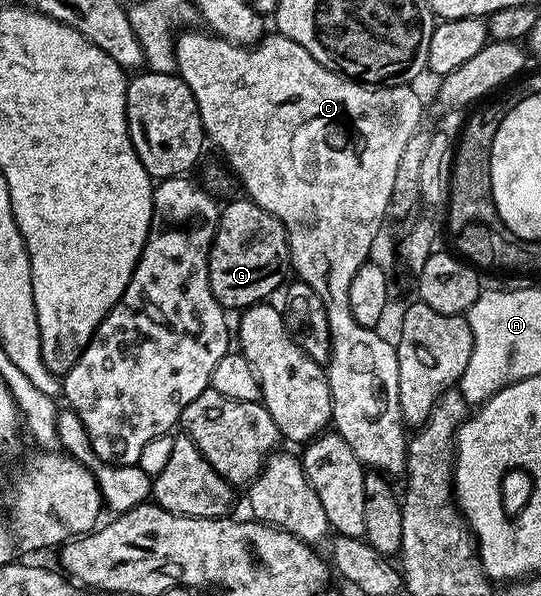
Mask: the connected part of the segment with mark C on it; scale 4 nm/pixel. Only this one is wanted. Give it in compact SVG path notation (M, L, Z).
M185 30L185 32L176 37L175 47L177 50L177 71L176 74L181 77L183 82L190 87L191 94L194 95L195 102L198 103L199 114L202 116L202 126L205 131L208 143L214 144L219 151L225 155L224 163L227 165L230 173L245 187L244 195L248 199L253 200L259 206L263 206L263 210L267 210L272 216L277 216L279 222L285 228L285 233L289 239L289 262L292 271L297 272L296 279L302 284L311 286L311 290L315 290L315 294L319 294L319 298L323 298L323 306L325 307L325 313L327 314L327 326L329 327L329 333L331 334L331 354L329 355L329 363L327 365L327 375L329 378L329 389L331 390L331 402L333 403L333 418L331 421L332 427L338 434L343 438L343 442L347 442L347 446L351 446L351 450L355 454L355 458L360 460L362 465L366 469L374 472L380 472L382 474L388 474L393 478L401 478L405 475L405 450L407 447L407 425L404 420L401 419L401 407L399 406L399 358L397 357L397 350L392 339L384 340L380 336L380 331L377 328L368 328L367 326L359 326L359 322L355 322L355 314L351 314L351 298L349 297L349 291L351 290L351 278L355 276L355 270L359 270L359 266L363 266L370 259L369 251L373 248L373 243L377 240L377 235L381 232L381 223L385 220L385 215L389 212L389 204L394 203L393 191L395 190L395 174L399 170L399 160L402 157L403 150L406 149L407 141L415 134L417 128L422 127L423 120L421 120L421 100L417 97L417 92L413 89L413 86L409 84L386 84L384 86L374 86L364 82L358 82L349 79L347 76L341 75L339 72L332 72L324 68L319 62L315 62L315 58L311 58L311 54L307 54L307 50L303 46L299 46L299 42L291 42L291 38L282 36L280 34L265 34L260 43L254 44L252 47L245 47L241 44L232 44L231 41L221 39L220 36L214 35L209 30L203 30L203 32L189 32L193 30Z

